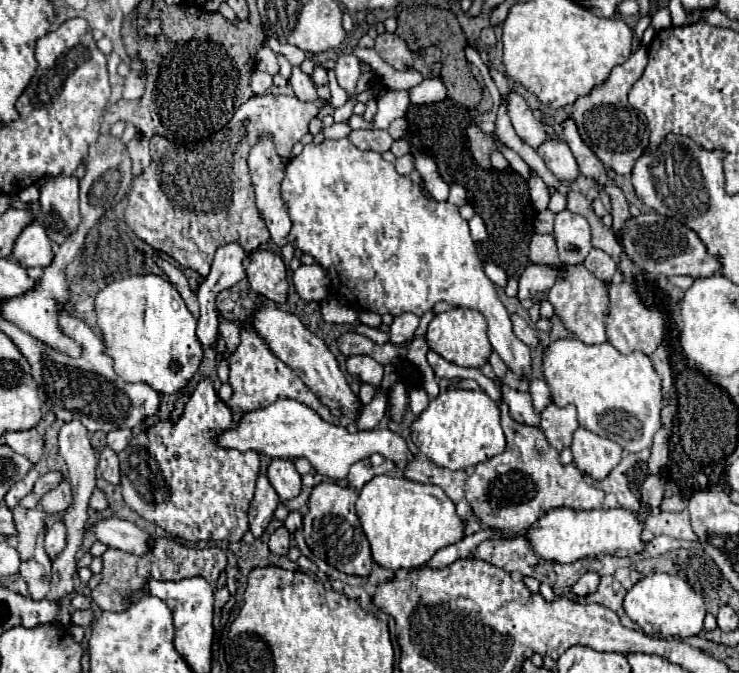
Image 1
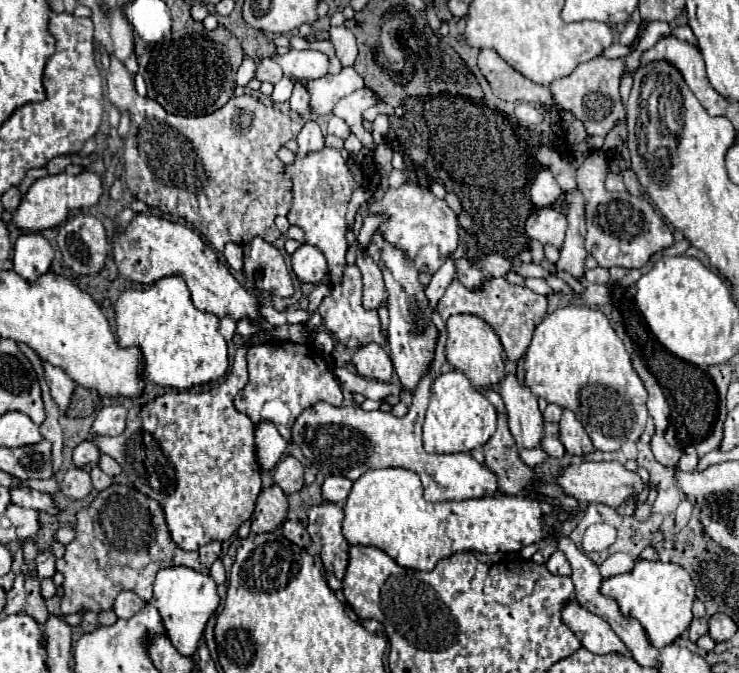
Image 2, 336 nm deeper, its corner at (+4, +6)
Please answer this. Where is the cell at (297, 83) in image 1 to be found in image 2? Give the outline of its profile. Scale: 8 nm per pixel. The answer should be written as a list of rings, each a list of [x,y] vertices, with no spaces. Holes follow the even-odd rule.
[[[314,122],[304,124],[304,128],[302,128],[302,132],[298,134],[296,142],[298,142],[296,158],[304,158],[304,156],[310,154],[310,152],[322,150],[322,148],[324,148],[324,136],[322,136],[322,132],[320,132],[320,126],[314,124]]]

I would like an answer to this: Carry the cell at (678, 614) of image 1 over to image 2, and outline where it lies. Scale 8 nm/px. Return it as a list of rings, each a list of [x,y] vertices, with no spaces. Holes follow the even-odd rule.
[[[636,560],[632,572],[604,578],[600,592],[616,600],[624,616],[636,618],[642,624],[650,644],[656,648],[672,644],[692,622],[692,602],[696,598],[696,588],[690,574],[672,562],[664,564],[660,560]]]

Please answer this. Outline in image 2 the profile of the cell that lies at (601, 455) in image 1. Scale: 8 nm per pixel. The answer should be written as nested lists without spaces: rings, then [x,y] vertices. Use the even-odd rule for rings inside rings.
[[[562,410],[562,418],[560,418],[558,426],[560,426],[560,442],[564,444],[568,454],[586,456],[586,454],[594,452],[592,440],[588,438],[584,426],[576,420],[572,410]]]

